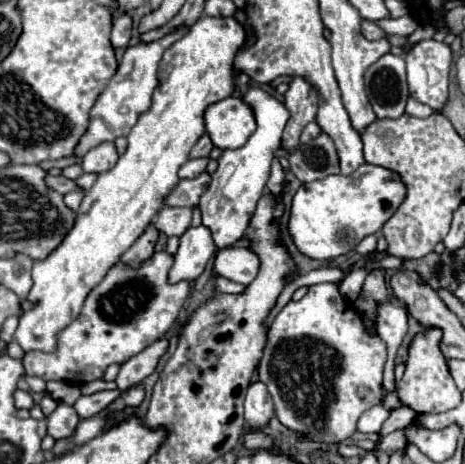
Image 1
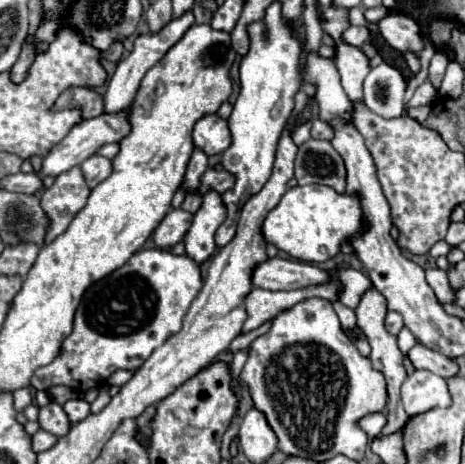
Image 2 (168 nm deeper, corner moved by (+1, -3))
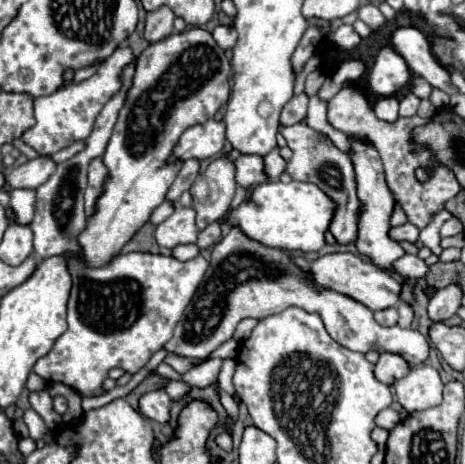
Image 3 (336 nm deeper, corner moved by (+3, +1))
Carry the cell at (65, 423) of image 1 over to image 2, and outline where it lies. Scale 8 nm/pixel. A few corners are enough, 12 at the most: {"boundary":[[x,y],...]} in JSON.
{"boundary":[[56,401],[40,409],[44,431],[64,437],[72,427],[66,411]]}

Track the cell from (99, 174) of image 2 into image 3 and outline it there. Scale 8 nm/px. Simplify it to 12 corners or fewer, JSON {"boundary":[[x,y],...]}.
{"boundary":[[102,159],[88,169],[86,215],[96,211],[96,201],[104,191],[108,169]]}

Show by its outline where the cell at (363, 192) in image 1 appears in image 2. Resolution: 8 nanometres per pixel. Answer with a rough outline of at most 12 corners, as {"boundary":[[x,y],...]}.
{"boundary":[[296,185],[262,231],[290,257],[324,263],[364,235],[358,193]]}

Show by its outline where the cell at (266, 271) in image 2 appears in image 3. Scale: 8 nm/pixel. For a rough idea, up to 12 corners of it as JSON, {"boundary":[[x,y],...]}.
{"boundary":[[354,253],[312,263],[314,281],[372,311],[396,307],[396,277]]}

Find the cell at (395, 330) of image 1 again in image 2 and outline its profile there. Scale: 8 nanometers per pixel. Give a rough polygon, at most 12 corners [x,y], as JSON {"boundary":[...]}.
{"boundary":[[396,311],[386,315],[386,331],[398,335],[404,327],[402,315]]}

